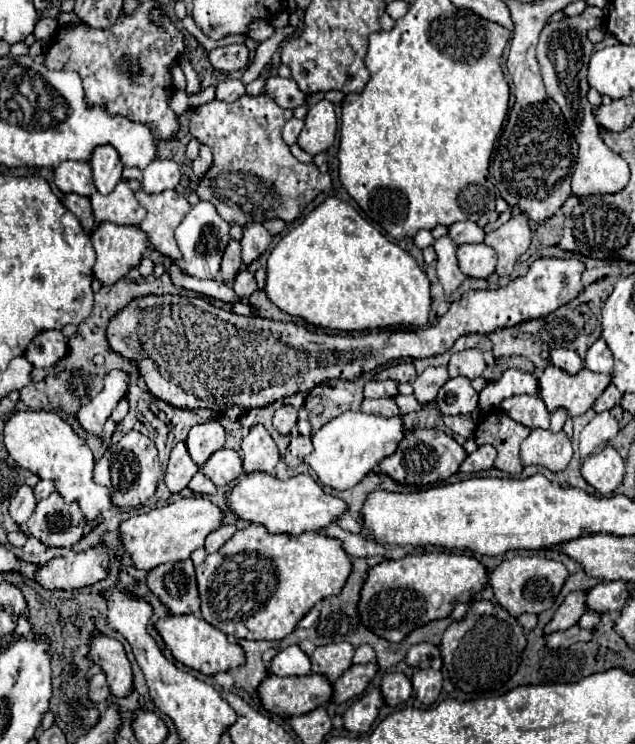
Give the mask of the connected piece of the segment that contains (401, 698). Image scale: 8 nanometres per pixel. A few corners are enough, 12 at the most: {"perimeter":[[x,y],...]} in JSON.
{"perimeter":[[403,672],[385,674],[381,694],[389,706],[413,694]]}

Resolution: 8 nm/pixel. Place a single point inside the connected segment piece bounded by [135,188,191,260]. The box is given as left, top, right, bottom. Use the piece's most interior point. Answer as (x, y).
(165, 210)

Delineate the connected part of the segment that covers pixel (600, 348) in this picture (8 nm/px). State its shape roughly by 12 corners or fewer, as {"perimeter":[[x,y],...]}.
{"perimeter":[[605,340],[587,350],[585,368],[591,372],[613,370],[613,354]]}

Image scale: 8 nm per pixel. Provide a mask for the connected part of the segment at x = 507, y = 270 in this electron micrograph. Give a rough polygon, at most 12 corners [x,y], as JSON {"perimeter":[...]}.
{"perimeter":[[513,214],[485,236],[497,274],[509,276],[531,244],[529,218]]}

